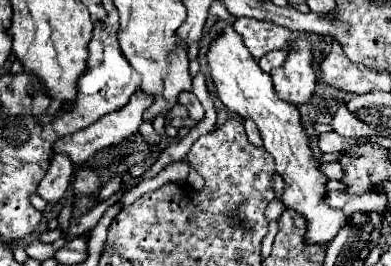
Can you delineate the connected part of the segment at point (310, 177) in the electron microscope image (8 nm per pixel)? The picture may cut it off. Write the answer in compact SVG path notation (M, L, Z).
M227 26L223 34L211 42L207 62L217 88L217 96L223 106L229 112L251 118L257 124L263 138L263 148L275 158L275 170L285 182L281 196L283 204L305 218L305 244L329 244L337 236L341 226L347 224L347 216L323 202L327 196L327 176L319 170L319 162L313 158L309 136L303 130L297 106L277 98L271 76L259 68L255 58L251 58L233 26Z

